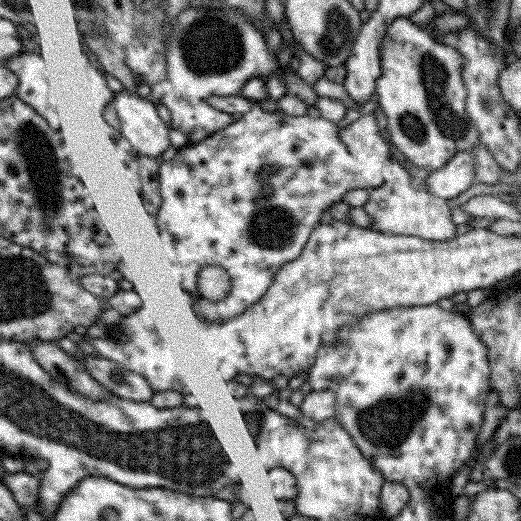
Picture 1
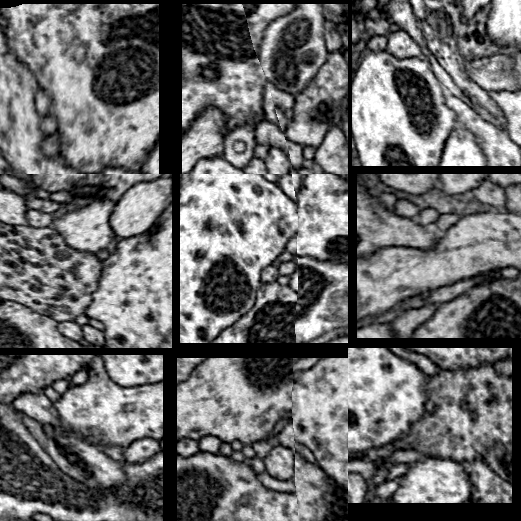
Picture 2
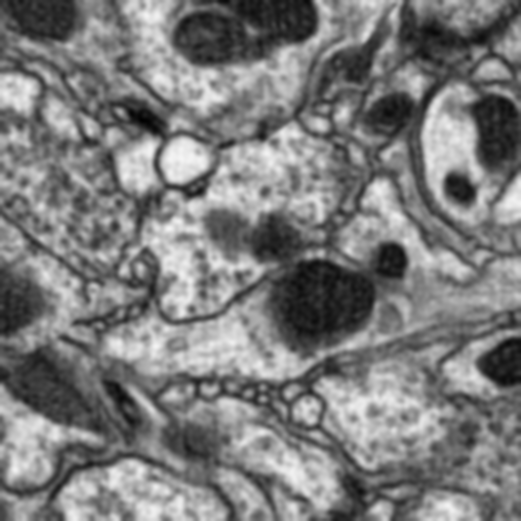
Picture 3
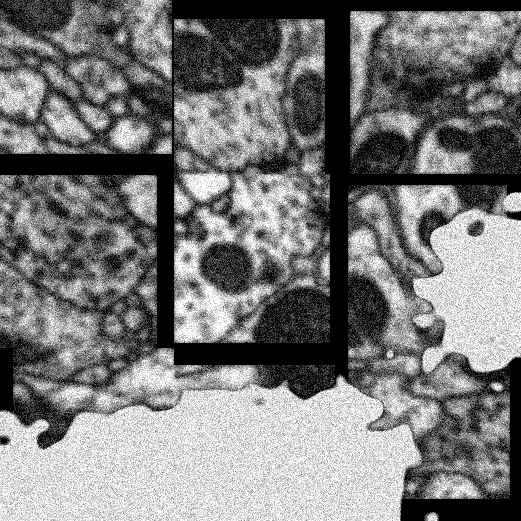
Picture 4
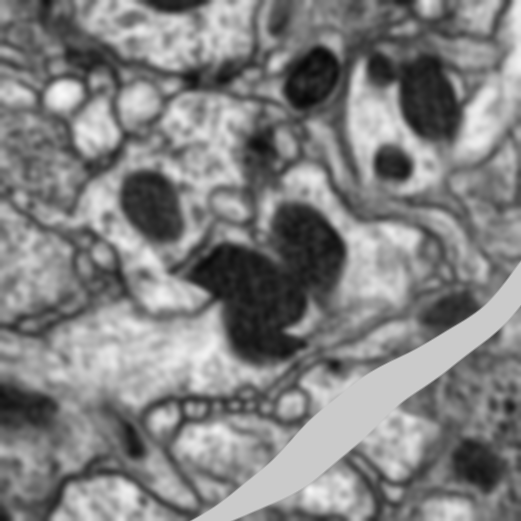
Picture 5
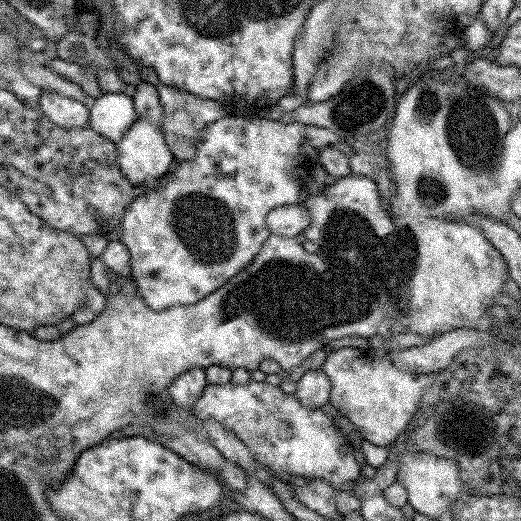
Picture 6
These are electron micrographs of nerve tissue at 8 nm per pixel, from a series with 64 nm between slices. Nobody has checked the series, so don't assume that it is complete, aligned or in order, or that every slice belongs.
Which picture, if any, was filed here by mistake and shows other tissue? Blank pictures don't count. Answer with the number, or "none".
none

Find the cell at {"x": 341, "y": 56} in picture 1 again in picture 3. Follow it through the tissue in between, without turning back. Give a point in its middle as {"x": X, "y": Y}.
{"x": 370, "y": 50}

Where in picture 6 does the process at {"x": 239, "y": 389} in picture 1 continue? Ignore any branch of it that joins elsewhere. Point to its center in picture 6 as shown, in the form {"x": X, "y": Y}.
{"x": 215, "y": 376}

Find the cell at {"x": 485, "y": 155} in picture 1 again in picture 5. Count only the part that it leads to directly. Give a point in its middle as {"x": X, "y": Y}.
{"x": 485, "y": 213}

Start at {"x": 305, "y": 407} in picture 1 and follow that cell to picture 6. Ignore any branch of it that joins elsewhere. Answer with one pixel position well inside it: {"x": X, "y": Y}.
{"x": 313, "y": 391}

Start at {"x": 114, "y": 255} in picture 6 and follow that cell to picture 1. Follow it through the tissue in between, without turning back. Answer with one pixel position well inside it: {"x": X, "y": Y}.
{"x": 125, "y": 304}

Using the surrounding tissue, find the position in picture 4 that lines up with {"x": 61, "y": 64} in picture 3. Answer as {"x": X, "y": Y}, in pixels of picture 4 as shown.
{"x": 63, "y": 55}

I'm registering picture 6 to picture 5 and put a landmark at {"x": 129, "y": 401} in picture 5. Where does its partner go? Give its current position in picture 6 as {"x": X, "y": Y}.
{"x": 156, "y": 374}

